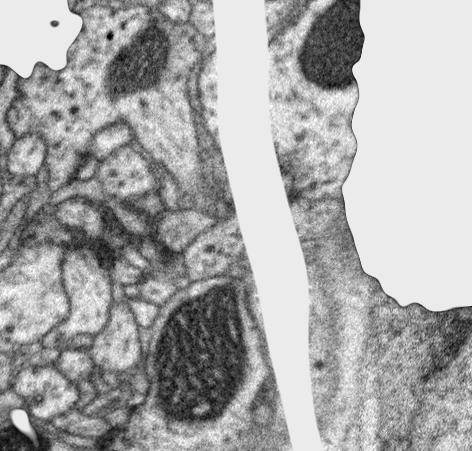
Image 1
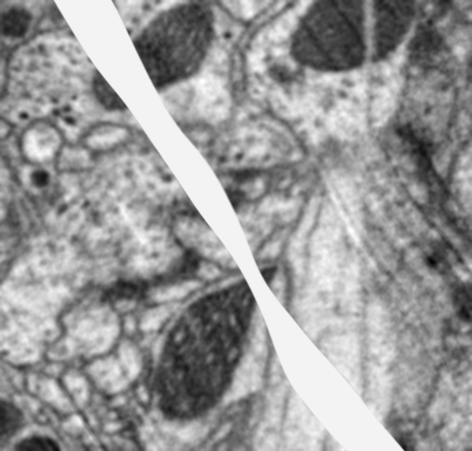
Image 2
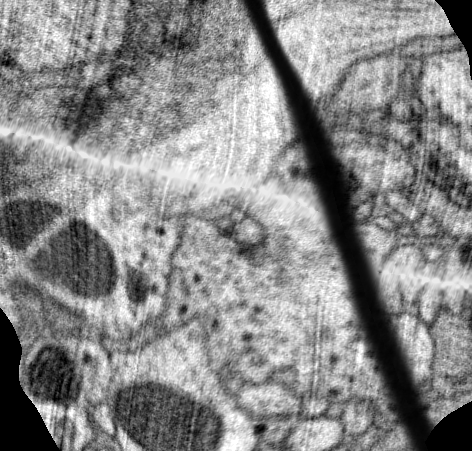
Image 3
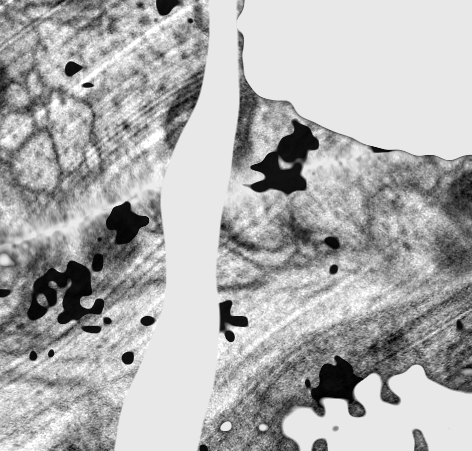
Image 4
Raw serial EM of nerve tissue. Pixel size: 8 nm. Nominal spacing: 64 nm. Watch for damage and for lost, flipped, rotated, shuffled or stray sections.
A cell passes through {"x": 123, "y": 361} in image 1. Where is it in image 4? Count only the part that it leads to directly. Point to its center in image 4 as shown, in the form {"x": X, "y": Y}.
{"x": 37, "y": 165}

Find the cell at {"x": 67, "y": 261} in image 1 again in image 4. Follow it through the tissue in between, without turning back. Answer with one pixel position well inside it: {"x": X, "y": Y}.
{"x": 70, "y": 125}

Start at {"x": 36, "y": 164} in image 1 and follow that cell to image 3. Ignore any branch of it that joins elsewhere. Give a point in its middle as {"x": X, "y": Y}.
{"x": 314, "y": 437}

